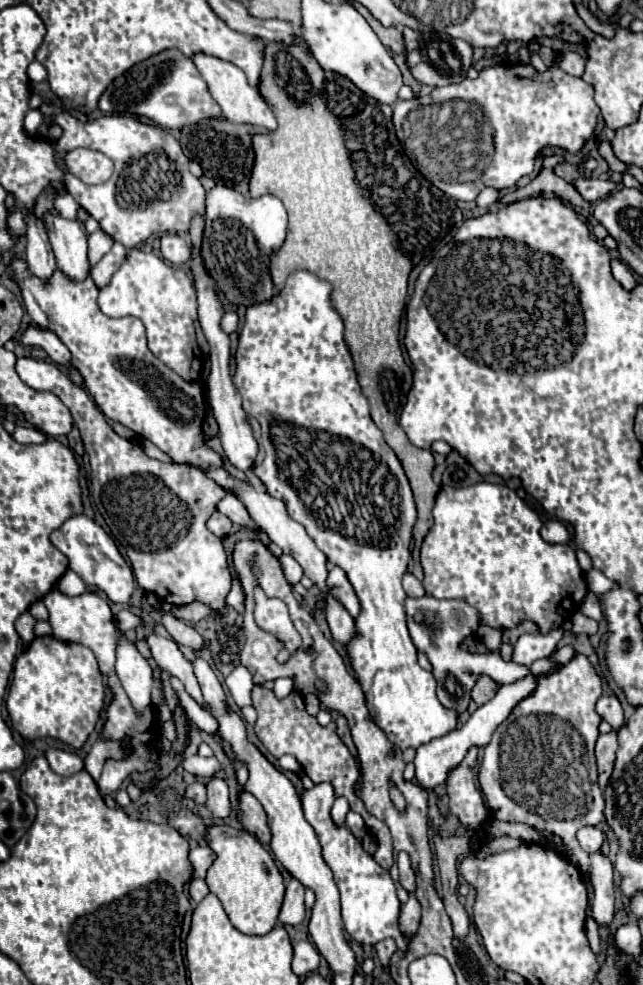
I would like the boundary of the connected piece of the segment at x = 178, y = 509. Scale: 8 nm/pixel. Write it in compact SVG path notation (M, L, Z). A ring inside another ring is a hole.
M20 356L16 360L16 372L30 388L54 392L72 412L90 456L94 504L106 520L114 540L124 548L138 586L172 606L200 600L210 608L220 610L220 616L224 616L226 608L220 606L230 590L232 574L222 538L212 534L206 528L206 522L218 502L226 496L226 490L194 466L152 460L138 442L120 438L86 390L74 386L58 366Z

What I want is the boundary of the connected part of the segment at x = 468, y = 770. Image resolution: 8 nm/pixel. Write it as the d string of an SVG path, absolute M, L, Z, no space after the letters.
M474 746L470 748L462 764L450 772L446 784L448 784L448 796L450 796L450 812L458 816L458 820L466 828L480 828L488 820L488 808L484 806L482 794L478 792L474 784L474 774L472 766L476 764L480 748Z

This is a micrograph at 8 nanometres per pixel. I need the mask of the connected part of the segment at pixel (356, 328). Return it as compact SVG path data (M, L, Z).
M294 38L292 44L268 42L264 48L258 90L272 104L278 128L268 134L254 134L252 138L254 166L250 196L272 194L282 200L288 212L286 240L270 256L274 284L284 284L296 268L308 270L332 284L330 300L344 322L344 340L352 354L362 392L370 402L372 420L396 452L410 480L418 508L412 534L414 540L422 540L432 524L432 506L438 494L438 486L432 480L434 456L430 450L410 444L406 432L398 426L398 416L412 384L412 370L406 366L398 346L398 320L406 304L412 260L398 250L398 234L376 212L366 190L358 184L344 132L322 96L326 72L308 52L300 38Z

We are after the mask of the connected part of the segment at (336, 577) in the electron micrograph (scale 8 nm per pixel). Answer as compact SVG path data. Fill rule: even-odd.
M334 566L328 572L326 578L326 586L328 586L328 596L334 596L346 610L350 616L358 616L358 598L354 596L354 588L346 578L346 572L338 566Z

